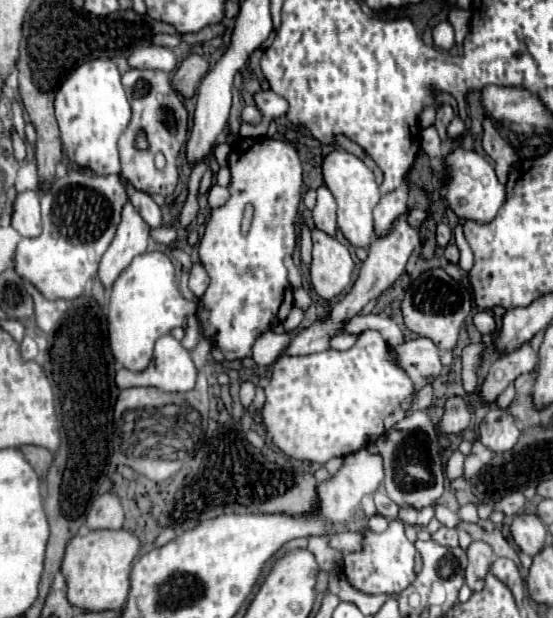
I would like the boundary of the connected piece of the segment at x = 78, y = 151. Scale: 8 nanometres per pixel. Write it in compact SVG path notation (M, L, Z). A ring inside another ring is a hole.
M111 58L85 62L63 82L55 98L55 116L61 130L63 148L71 162L93 170L95 174L121 174L117 140L131 118L121 74Z

